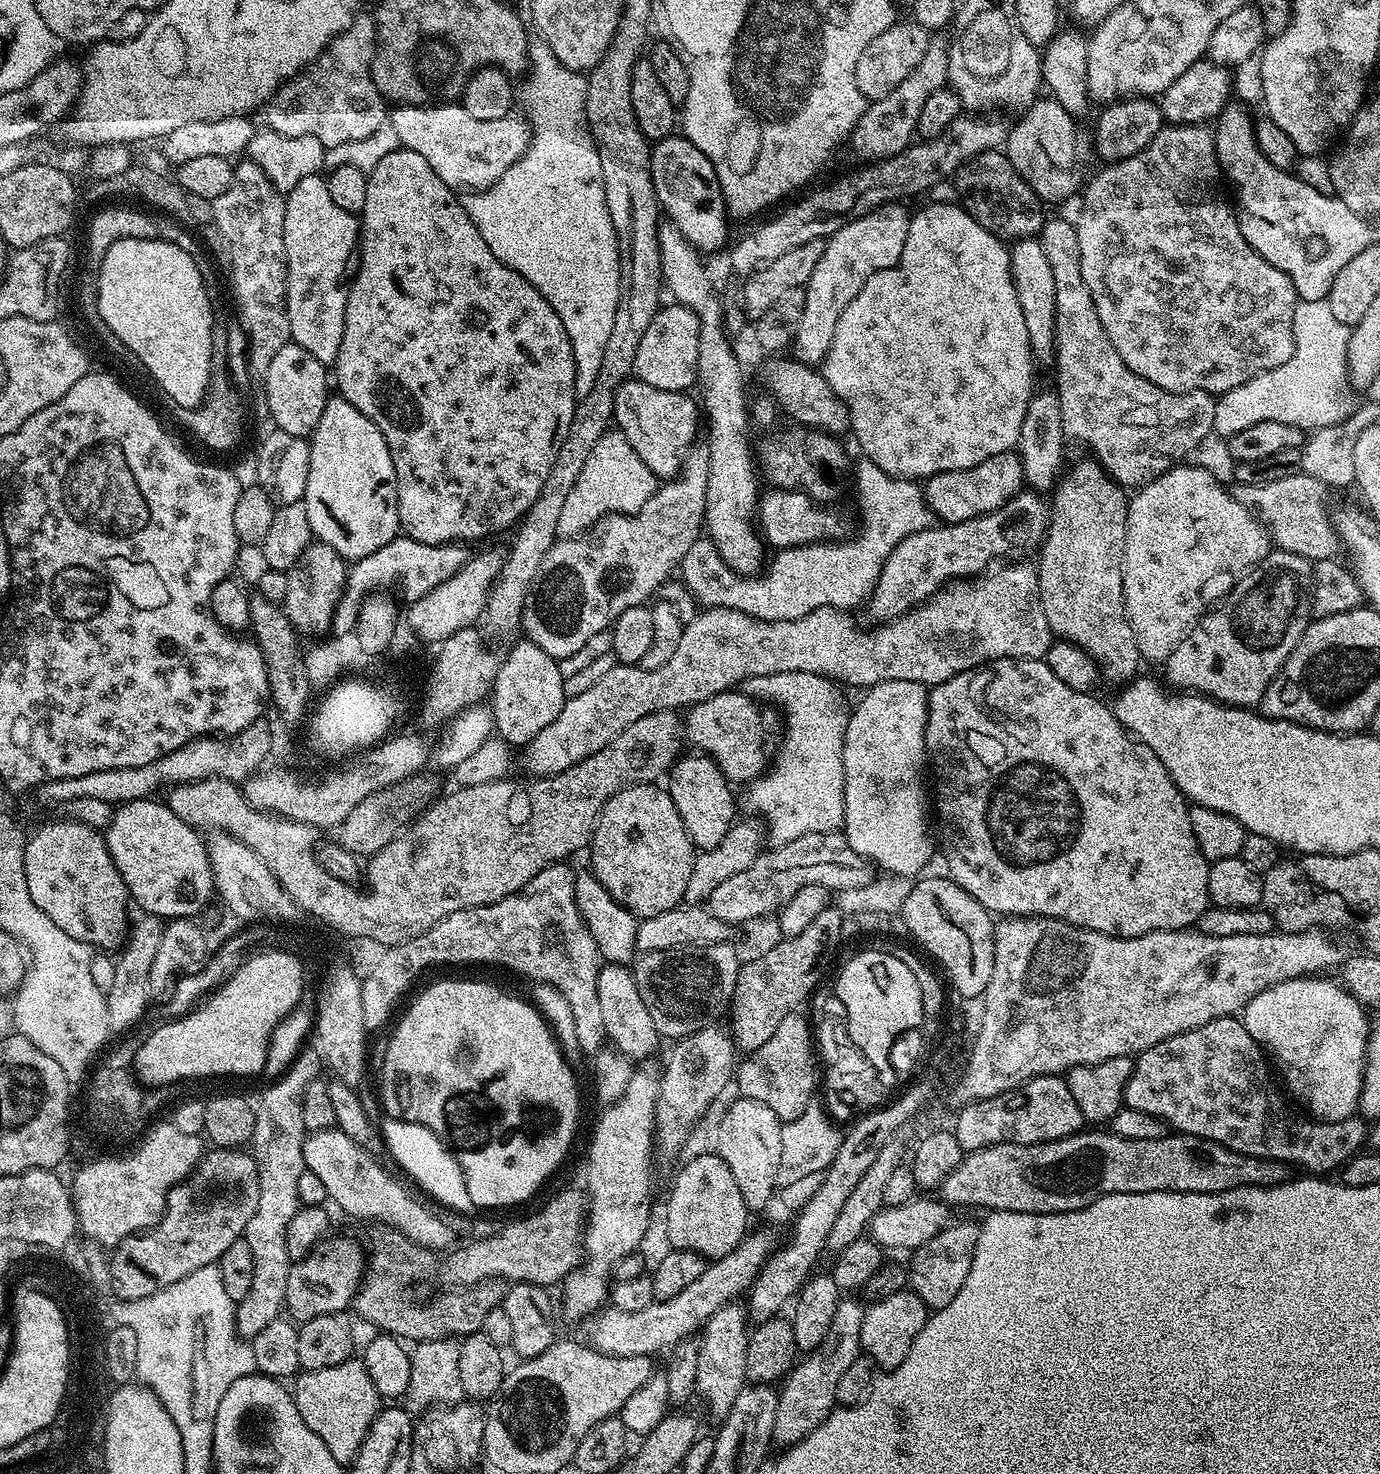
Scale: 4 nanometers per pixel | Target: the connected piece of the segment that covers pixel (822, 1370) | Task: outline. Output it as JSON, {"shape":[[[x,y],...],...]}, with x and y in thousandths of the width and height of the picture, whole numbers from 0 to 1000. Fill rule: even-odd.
{"shape":[[[609,881],[604,891],[601,904],[594,913],[585,918],[568,934],[564,942],[562,959],[561,959],[560,978],[563,980],[573,981],[582,978],[590,970],[596,967],[607,955],[606,944],[610,932],[616,929],[617,925],[624,922],[623,906],[627,885],[620,882]]]}

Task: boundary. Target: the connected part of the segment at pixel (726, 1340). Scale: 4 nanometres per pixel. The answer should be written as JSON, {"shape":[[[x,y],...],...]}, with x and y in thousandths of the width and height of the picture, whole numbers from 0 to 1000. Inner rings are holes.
{"shape":[[[531,883],[514,891],[514,894],[509,902],[507,916],[506,917],[506,935],[504,936],[504,947],[510,949],[510,953],[523,962],[532,954],[532,948],[535,948],[537,942],[540,941],[541,917],[543,904],[543,893],[538,884]]]}

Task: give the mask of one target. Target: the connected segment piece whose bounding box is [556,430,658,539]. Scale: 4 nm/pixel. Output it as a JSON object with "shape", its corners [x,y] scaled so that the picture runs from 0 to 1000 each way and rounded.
{"shape":[[[441,292],[429,305],[428,309],[425,311],[425,316],[422,316],[422,322],[419,322],[419,327],[416,327],[416,332],[413,332],[413,336],[409,339],[407,345],[407,350],[404,351],[404,366],[406,363],[413,362],[413,361],[420,363],[425,359],[426,353],[425,349],[428,347],[433,349],[443,349],[451,347],[458,349],[467,344],[477,330],[477,324],[459,308],[459,305],[454,300],[454,297],[449,292]]]}

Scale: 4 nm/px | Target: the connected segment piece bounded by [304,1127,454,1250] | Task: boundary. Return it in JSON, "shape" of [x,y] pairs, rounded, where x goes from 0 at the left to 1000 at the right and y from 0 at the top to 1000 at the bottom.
{"shape":[[[245,765],[237,765],[233,768],[223,768],[220,772],[220,792],[224,795],[227,795],[234,803],[236,804],[236,810],[240,816],[243,816],[252,825],[256,825],[258,828],[270,828],[273,831],[279,833],[286,833],[294,840],[297,840],[304,847],[317,848],[322,847],[325,848],[328,846],[329,834],[325,830],[324,827],[320,824],[315,825],[309,818],[304,814],[301,814],[274,788],[267,780],[257,775],[256,772],[249,769]]]}

